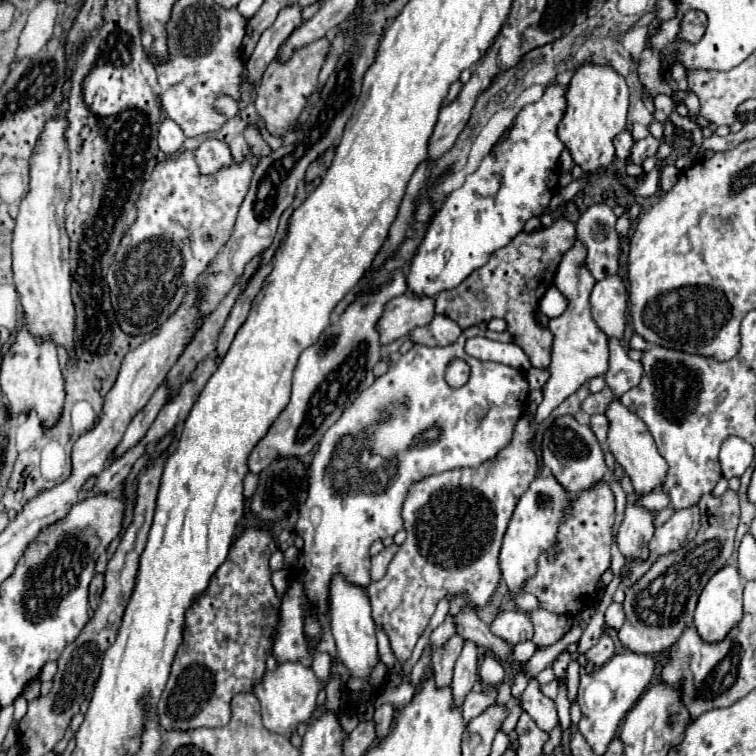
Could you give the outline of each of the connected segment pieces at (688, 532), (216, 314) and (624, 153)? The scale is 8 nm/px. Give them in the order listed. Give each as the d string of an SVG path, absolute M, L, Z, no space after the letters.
M693 505L689 509L681 509L681 511L675 511L671 515L671 519L657 527L655 529L655 535L649 543L649 551L651 551L651 557L643 563L633 563L631 567L631 579L625 579L623 583L625 585L631 585L635 583L639 577L645 575L647 567L663 553L669 553L669 551L675 551L679 547L683 547L683 543L689 543L695 533L699 529L699 507Z
M261 255L253 257L247 265L243 275L237 279L237 283L233 285L233 289L227 293L227 297L217 305L217 309L203 321L201 329L195 333L193 341L187 345L187 349L183 351L183 355L179 357L179 361L171 367L171 371L167 373L167 385L171 387L171 395L179 389L179 385L191 375L191 371L195 369L195 365L199 361L203 361L205 357L211 357L215 353L217 347L217 337L235 305L235 299L241 295L241 291L245 289L247 281L251 279L251 275L257 271L261 263Z
M625 129L625 131L621 131L617 137L615 137L615 149L617 149L617 157L619 159L629 159L629 155L631 155L631 147L635 145L635 139L631 137L631 133Z

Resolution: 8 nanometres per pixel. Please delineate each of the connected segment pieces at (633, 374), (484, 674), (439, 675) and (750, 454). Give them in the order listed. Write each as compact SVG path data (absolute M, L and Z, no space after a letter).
M609 339L609 349L611 349L611 359L609 359L609 371L605 375L605 381L613 389L613 393L621 397L623 393L639 385L643 377L643 365L641 361L633 361L627 355L627 351L623 351L617 339Z
M485 656L479 667L479 675L484 684L497 686L504 679L505 672L499 660L493 656Z
M453 635L447 645L443 649L437 649L433 653L433 677L435 677L435 685L439 689L449 687L451 679L453 679L453 669L455 669L455 661L461 655L461 647L463 647L463 639L459 635Z
M731 437L723 443L721 447L721 455L719 455L719 461L721 461L721 469L723 469L723 475L727 479L731 477L741 477L745 473L745 469L753 463L755 459L755 449L751 443L739 439L739 437Z

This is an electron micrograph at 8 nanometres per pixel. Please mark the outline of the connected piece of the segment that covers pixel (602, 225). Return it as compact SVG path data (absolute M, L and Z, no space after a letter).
M591 205L577 221L577 235L585 247L585 267L599 281L619 269L617 217L609 205Z

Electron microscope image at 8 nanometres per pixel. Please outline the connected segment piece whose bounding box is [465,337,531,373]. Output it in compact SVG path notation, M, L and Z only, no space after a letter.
M473 337L473 339L467 339L465 351L475 359L503 363L503 365L515 367L517 371L523 371L523 373L529 371L529 367L531 367L529 357L515 343L500 343L485 339L485 337Z

